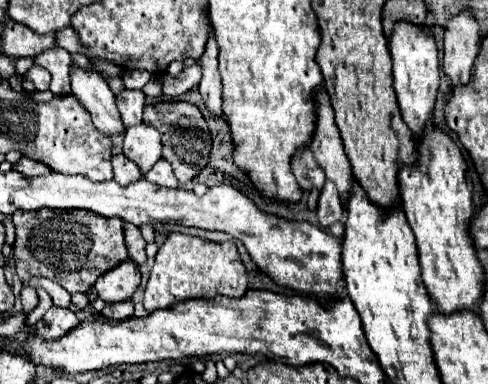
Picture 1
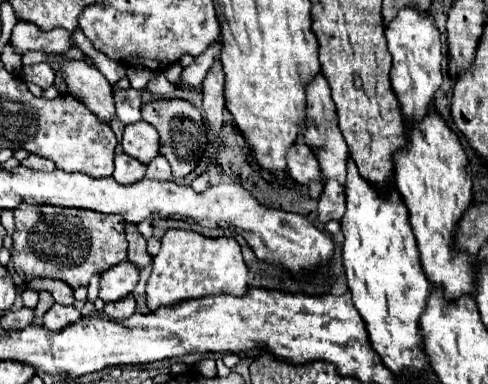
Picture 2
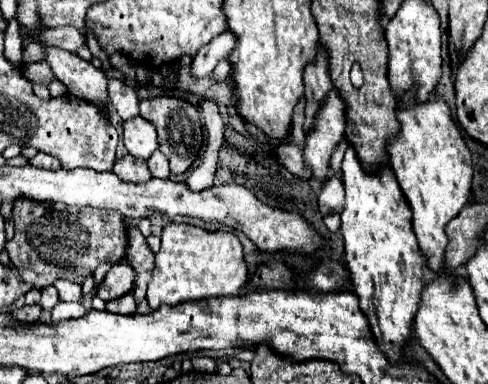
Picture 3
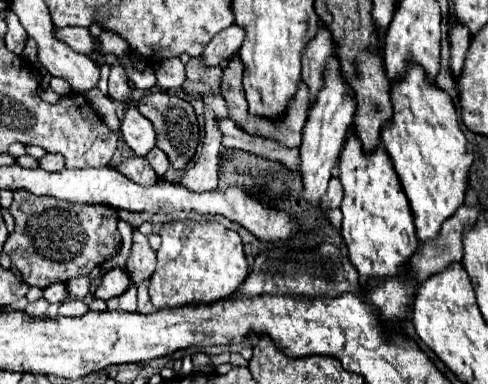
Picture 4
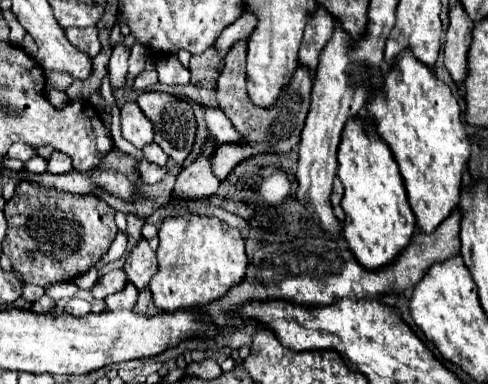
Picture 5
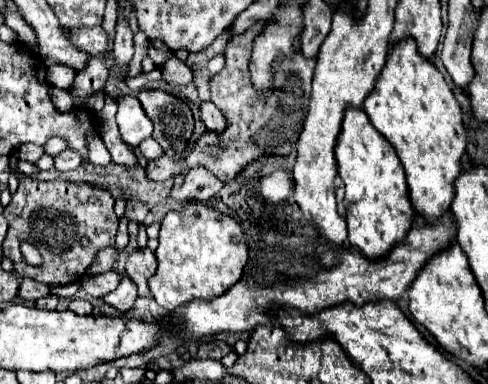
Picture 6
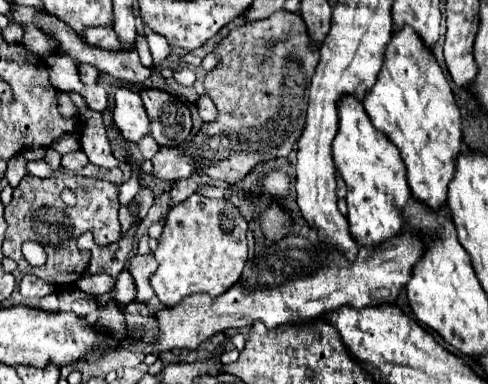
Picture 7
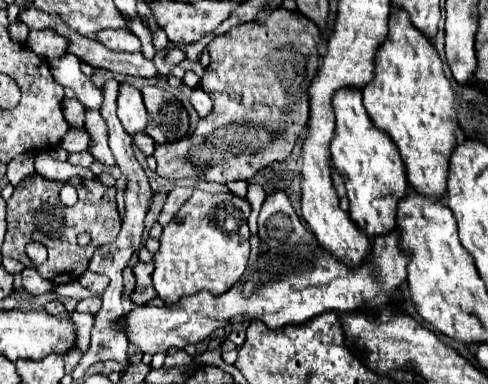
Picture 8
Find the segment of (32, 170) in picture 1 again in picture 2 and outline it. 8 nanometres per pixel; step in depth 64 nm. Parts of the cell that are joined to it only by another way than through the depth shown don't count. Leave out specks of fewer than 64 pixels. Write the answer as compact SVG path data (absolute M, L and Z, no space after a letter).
M30 154L26 160L20 162L20 166L30 168L30 170L34 170L34 172L52 172L52 170L56 168L50 160L44 160L44 158L36 156L36 154Z

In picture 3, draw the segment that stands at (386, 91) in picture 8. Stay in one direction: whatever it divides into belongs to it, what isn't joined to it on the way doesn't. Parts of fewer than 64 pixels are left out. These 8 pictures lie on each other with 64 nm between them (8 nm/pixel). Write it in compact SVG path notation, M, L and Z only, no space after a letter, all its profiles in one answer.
M408 92L400 102L398 120L402 128L400 134L390 140L388 156L390 168L410 204L412 228L426 258L426 266L440 274L444 272L444 250L448 244L444 228L470 200L472 154L450 116L450 108L440 98L414 104L412 94L414 92Z

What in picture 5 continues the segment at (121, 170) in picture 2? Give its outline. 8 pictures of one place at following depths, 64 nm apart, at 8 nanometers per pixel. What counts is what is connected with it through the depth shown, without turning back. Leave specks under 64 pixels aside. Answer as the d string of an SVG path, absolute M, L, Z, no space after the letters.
M140 160L138 166L136 166L136 172L138 172L138 178L144 182L144 184L156 184L164 178L166 174L166 168L156 168L152 162L148 160Z

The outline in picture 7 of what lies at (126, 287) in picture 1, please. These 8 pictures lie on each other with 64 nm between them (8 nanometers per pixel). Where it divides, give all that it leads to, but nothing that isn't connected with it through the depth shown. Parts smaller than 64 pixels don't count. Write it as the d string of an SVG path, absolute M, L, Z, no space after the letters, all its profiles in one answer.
M84 274L76 286L88 296L102 296L114 288L114 278L108 274Z

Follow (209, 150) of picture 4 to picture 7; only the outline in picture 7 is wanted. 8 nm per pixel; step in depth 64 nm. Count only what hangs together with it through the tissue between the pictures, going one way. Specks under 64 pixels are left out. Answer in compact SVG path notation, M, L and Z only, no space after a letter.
M194 172L190 178L186 180L176 180L170 188L170 196L172 196L172 202L174 204L180 204L182 200L186 200L188 196L200 192L202 188L206 186L220 186L220 188L229 188L231 185L222 180L212 180L210 176L206 174L198 174Z

